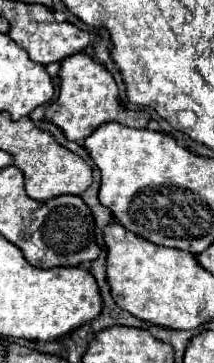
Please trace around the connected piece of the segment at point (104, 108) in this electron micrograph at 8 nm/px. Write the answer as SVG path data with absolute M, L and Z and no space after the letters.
M80 52L74 56L68 56L62 62L60 70L60 96L54 104L46 110L46 120L60 126L68 140L84 142L88 134L92 134L100 124L104 122L120 122L128 128L146 128L150 122L148 112L132 112L124 106L120 106L118 100L118 88L112 74L98 64L92 56Z

